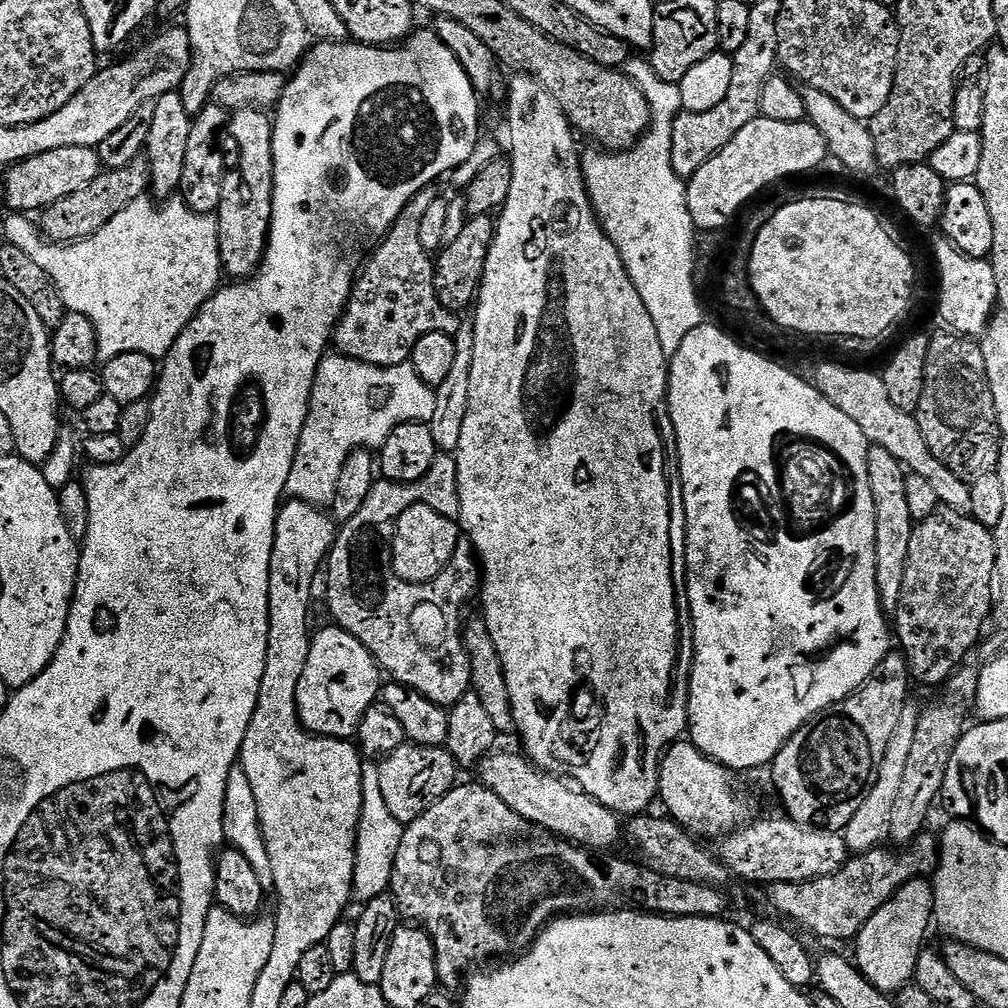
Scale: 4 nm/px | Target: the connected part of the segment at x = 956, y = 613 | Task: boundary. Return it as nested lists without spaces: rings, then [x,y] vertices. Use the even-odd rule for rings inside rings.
[[[941,506],[913,527],[902,598],[894,613],[894,636],[900,639],[898,648],[908,659],[913,681],[943,685],[967,661],[972,647],[981,643],[992,615],[995,579],[993,529],[982,526],[967,511]]]

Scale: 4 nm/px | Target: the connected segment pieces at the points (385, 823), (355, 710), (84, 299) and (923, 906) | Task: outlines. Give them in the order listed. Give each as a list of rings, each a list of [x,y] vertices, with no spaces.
[[[375,763],[364,764],[362,774],[362,814],[360,815],[360,829],[356,832],[356,854],[362,858],[362,878],[352,881],[352,891],[355,899],[360,902],[367,902],[385,895],[392,883],[392,871],[398,854],[398,846],[402,846],[405,825],[390,814],[386,807],[386,801],[382,798],[382,785],[378,783],[379,767]]]
[[[339,626],[331,627],[324,628],[312,636],[310,654],[306,658],[306,670],[302,670],[302,678],[298,682],[294,710],[300,715],[300,724],[304,731],[312,733],[313,736],[348,740],[355,737],[366,710],[377,703],[382,687],[382,669],[370,654],[370,650],[366,650],[366,646],[362,646],[362,642],[354,638],[354,634]]]
[[[145,194],[115,218],[110,218],[102,230],[71,244],[53,244],[46,237],[35,219],[24,214],[8,214],[4,220],[4,240],[30,254],[46,270],[59,290],[67,311],[86,314],[94,322],[98,334],[98,357],[107,362],[118,354],[146,354],[163,358],[178,342],[178,334],[198,314],[198,310],[221,287],[220,231],[215,215],[198,214],[179,198],[168,198],[159,208],[151,195]]]
[[[927,879],[912,880],[897,890],[866,922],[854,941],[854,963],[860,973],[878,990],[898,994],[913,983],[918,954],[925,947],[924,935],[934,924],[934,890]]]

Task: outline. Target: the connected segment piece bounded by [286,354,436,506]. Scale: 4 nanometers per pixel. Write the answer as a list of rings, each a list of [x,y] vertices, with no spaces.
[[[343,354],[332,355],[325,355],[316,371],[306,426],[286,489],[291,499],[317,506],[337,499],[342,470],[352,452],[379,449],[400,424],[429,423],[436,401],[435,391],[418,378],[411,363],[379,368]]]

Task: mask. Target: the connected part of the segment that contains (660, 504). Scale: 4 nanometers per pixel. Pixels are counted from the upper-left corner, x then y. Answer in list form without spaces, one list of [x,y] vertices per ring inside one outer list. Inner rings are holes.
[[[516,74],[516,75],[513,75],[513,77],[514,77],[514,78],[513,78],[513,80],[512,80],[512,81],[510,81],[510,82],[509,82],[509,84],[508,84],[508,81],[507,81],[507,84],[506,84],[506,92],[507,92],[507,88],[508,88],[508,144],[509,144],[509,146],[510,146],[510,147],[512,147],[512,152],[511,152],[511,151],[510,151],[510,159],[511,159],[511,161],[512,161],[512,169],[513,169],[513,170],[514,170],[514,179],[513,179],[513,181],[512,181],[512,185],[511,185],[511,186],[510,186],[510,198],[506,198],[506,202],[505,202],[505,203],[504,203],[504,207],[503,207],[503,208],[501,208],[501,209],[500,209],[500,211],[499,211],[499,213],[498,213],[498,219],[497,219],[497,220],[496,220],[496,233],[495,233],[495,234],[494,234],[494,242],[493,242],[493,243],[492,243],[492,245],[491,245],[491,246],[490,246],[490,254],[486,254],[486,270],[485,270],[485,271],[484,271],[484,277],[483,277],[483,278],[482,278],[482,282],[481,282],[481,283],[480,283],[480,294],[479,294],[479,296],[477,296],[477,297],[476,297],[476,303],[475,303],[475,305],[474,305],[474,313],[475,313],[475,312],[476,312],[476,320],[475,320],[475,319],[473,319],[473,320],[472,320],[472,321],[471,321],[471,325],[472,325],[472,329],[473,329],[473,330],[474,330],[474,362],[473,362],[473,363],[472,363],[472,365],[471,365],[471,366],[470,366],[470,406],[466,406],[466,419],[465,419],[465,421],[464,421],[464,425],[463,425],[463,426],[462,426],[462,439],[461,439],[461,440],[460,440],[460,441],[459,441],[459,442],[458,442],[458,446],[457,446],[457,447],[456,447],[456,451],[455,451],[455,453],[454,453],[454,455],[455,455],[455,457],[456,457],[456,465],[457,465],[457,466],[458,466],[458,502],[459,502],[459,503],[460,503],[460,515],[459,515],[459,517],[458,517],[458,523],[459,523],[459,526],[460,526],[460,528],[461,528],[461,529],[462,529],[462,532],[463,532],[463,535],[464,535],[464,536],[465,536],[465,537],[466,537],[466,540],[467,540],[467,542],[468,542],[468,540],[469,540],[469,542],[470,542],[470,543],[472,543],[472,544],[473,544],[473,546],[474,546],[474,547],[476,547],[476,552],[477,552],[477,554],[478,554],[478,555],[480,555],[480,564],[481,564],[481,566],[482,566],[482,567],[484,567],[484,585],[482,585],[482,586],[481,586],[481,588],[480,588],[480,604],[481,604],[481,606],[482,606],[482,607],[484,607],[484,609],[482,609],[482,615],[483,615],[483,617],[484,617],[484,621],[485,621],[485,622],[486,622],[486,626],[490,626],[490,638],[494,638],[494,646],[498,646],[498,654],[499,654],[499,655],[500,655],[500,657],[501,657],[501,658],[502,658],[502,670],[503,670],[503,671],[504,671],[504,673],[505,673],[505,674],[506,674],[506,686],[507,686],[507,687],[508,687],[508,689],[509,689],[509,690],[510,690],[510,702],[511,702],[511,703],[512,703],[512,713],[513,713],[513,714],[514,714],[514,722],[515,722],[515,723],[516,723],[516,726],[515,726],[515,731],[516,731],[516,732],[517,732],[517,733],[519,733],[519,732],[520,732],[520,740],[521,740],[521,742],[522,742],[522,743],[524,743],[524,748],[523,748],[523,747],[522,747],[522,752],[523,752],[523,755],[525,755],[525,756],[527,756],[527,757],[528,757],[528,759],[529,759],[529,760],[531,760],[531,761],[532,761],[532,763],[533,763],[533,764],[535,764],[535,765],[536,765],[536,767],[537,767],[537,768],[540,768],[540,769],[541,769],[541,770],[543,770],[543,772],[551,772],[551,771],[553,771],[553,770],[555,770],[555,771],[556,771],[556,772],[557,772],[557,773],[560,773],[560,774],[563,774],[563,775],[564,775],[564,776],[565,776],[565,777],[567,777],[567,779],[569,779],[569,780],[571,780],[571,781],[573,781],[573,782],[575,782],[575,783],[577,783],[577,784],[579,784],[579,785],[580,785],[580,787],[581,787],[581,788],[585,788],[585,789],[586,789],[586,790],[587,790],[587,792],[588,792],[588,793],[589,793],[589,794],[590,794],[590,795],[592,795],[592,796],[593,796],[593,797],[594,797],[594,798],[595,798],[595,800],[597,800],[597,801],[598,801],[598,802],[602,802],[602,806],[606,806],[606,807],[607,807],[607,808],[608,808],[608,809],[610,809],[610,810],[611,810],[611,812],[615,812],[615,813],[617,813],[617,814],[623,814],[623,815],[624,815],[624,816],[625,816],[625,817],[628,817],[628,818],[631,818],[631,817],[633,817],[633,816],[635,816],[635,815],[637,815],[637,814],[644,814],[644,813],[647,813],[647,812],[648,812],[648,811],[649,811],[649,809],[651,809],[651,808],[648,808],[648,807],[650,807],[650,806],[651,806],[651,804],[652,804],[652,803],[653,803],[653,804],[654,804],[654,805],[655,805],[655,804],[656,804],[656,803],[657,803],[657,800],[658,800],[658,793],[659,793],[659,791],[660,791],[660,762],[661,762],[661,759],[662,759],[662,753],[663,753],[663,751],[664,751],[664,749],[665,749],[665,748],[667,748],[667,747],[668,747],[668,745],[669,745],[669,744],[675,744],[675,743],[676,743],[676,741],[677,741],[677,740],[679,740],[679,739],[681,739],[681,737],[683,737],[683,736],[684,736],[684,735],[685,735],[685,733],[687,733],[687,731],[688,731],[688,675],[690,675],[690,674],[691,674],[691,673],[692,673],[692,615],[691,615],[691,614],[690,614],[690,602],[689,602],[689,601],[688,601],[688,567],[686,567],[686,566],[685,566],[685,564],[684,564],[684,547],[685,547],[685,546],[686,546],[686,518],[685,518],[685,517],[684,517],[684,499],[683,499],[683,498],[682,498],[682,482],[681,482],[681,481],[680,481],[680,459],[679,459],[679,458],[678,458],[678,454],[677,454],[677,453],[676,453],[676,435],[675,435],[675,434],[674,434],[674,426],[673,426],[673,425],[672,425],[672,419],[671,419],[671,418],[670,418],[670,414],[669,414],[669,413],[668,413],[668,366],[669,366],[669,363],[670,363],[670,358],[669,358],[669,356],[667,356],[667,354],[666,354],[666,353],[665,353],[665,352],[664,352],[664,351],[663,351],[663,350],[662,350],[662,342],[658,342],[658,330],[654,330],[654,318],[650,318],[650,310],[646,310],[646,302],[642,302],[642,298],[641,298],[641,297],[640,297],[640,295],[639,295],[639,294],[638,294],[638,290],[634,290],[634,282],[630,282],[630,274],[629,274],[629,273],[628,273],[628,271],[627,271],[627,270],[626,270],[626,266],[625,266],[625,265],[624,265],[624,263],[623,263],[623,262],[622,262],[622,258],[621,258],[621,257],[620,257],[620,255],[619,255],[619,254],[618,254],[618,250],[617,250],[617,249],[616,249],[616,247],[615,247],[615,246],[614,246],[614,242],[612,242],[612,241],[611,241],[611,240],[610,240],[610,238],[609,238],[609,237],[608,237],[608,236],[607,236],[607,234],[606,234],[606,233],[605,233],[605,232],[604,232],[604,227],[602,227],[602,226],[601,226],[601,224],[600,224],[600,220],[599,220],[599,218],[598,218],[598,217],[596,217],[596,211],[594,211],[594,209],[592,209],[592,199],[590,199],[590,197],[589,197],[589,196],[588,196],[588,187],[587,187],[587,186],[586,186],[586,185],[584,185],[584,169],[583,169],[583,167],[582,167],[582,152],[581,152],[581,149],[579,149],[579,150],[578,150],[578,149],[576,149],[576,140],[577,140],[577,141],[578,141],[578,136],[577,136],[577,133],[576,133],[576,132],[575,132],[575,131],[574,131],[574,129],[573,129],[573,127],[572,127],[572,123],[571,123],[571,122],[569,122],[569,120],[568,120],[568,119],[567,119],[567,118],[566,118],[566,114],[565,114],[565,113],[564,113],[564,111],[563,111],[563,110],[562,110],[562,106],[558,106],[558,102],[554,102],[554,94],[550,94],[550,90],[546,90],[546,86],[542,86],[542,82],[541,82],[541,81],[540,81],[540,80],[539,80],[539,79],[538,79],[538,78],[534,78],[534,77],[533,77],[533,76],[529,76],[529,75],[527,75],[527,74]]]

